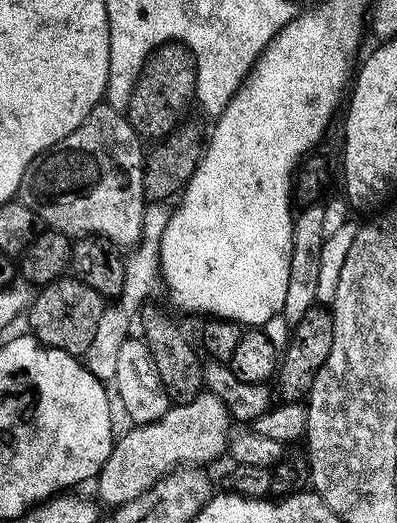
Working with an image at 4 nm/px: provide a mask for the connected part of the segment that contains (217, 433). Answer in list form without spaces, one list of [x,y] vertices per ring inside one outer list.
[[[203,390],[192,401],[172,405],[164,416],[151,424],[134,425],[112,445],[111,454],[95,479],[95,486],[100,498],[110,506],[118,506],[140,496],[152,485],[152,482],[169,472],[178,464],[207,466],[210,460],[228,451],[229,433],[232,431],[233,419],[230,410],[221,398],[212,392]]]

